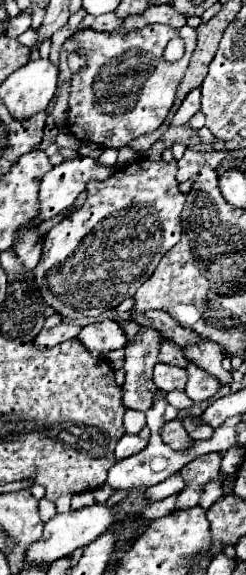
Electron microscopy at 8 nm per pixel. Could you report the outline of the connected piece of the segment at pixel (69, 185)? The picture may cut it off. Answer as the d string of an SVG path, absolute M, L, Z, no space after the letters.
M75 156L71 160L63 160L59 166L53 166L41 180L39 190L39 204L41 212L39 218L31 228L21 228L19 236L37 230L35 226L43 220L53 218L55 214L65 212L73 200L85 190L89 180L105 180L115 172L115 168L99 166L93 158Z

